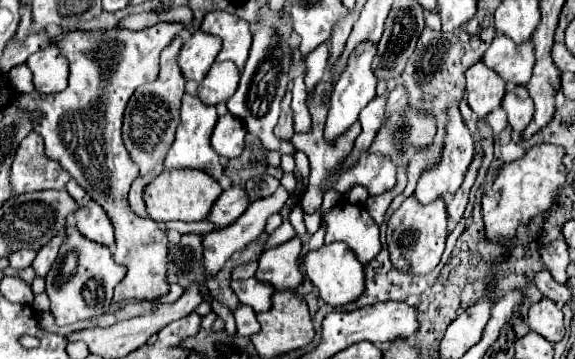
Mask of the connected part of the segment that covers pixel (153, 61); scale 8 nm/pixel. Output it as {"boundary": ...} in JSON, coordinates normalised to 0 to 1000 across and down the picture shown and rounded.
{"boundary":[[[270,67],[252,84],[169,84],[169,89],[144,89],[144,84],[110,84],[99,95],[89,123],[96,123],[106,150],[120,173],[120,245],[103,262],[75,267],[75,262],[37,262],[30,279],[33,306],[61,306],[71,312],[71,329],[57,334],[57,368],[64,368],[78,396],[78,429],[103,457],[137,507],[137,518],[155,518],[155,546],[179,574],[186,602],[200,630],[200,696],[197,719],[221,747],[221,769],[203,791],[200,830],[207,836],[256,836],[266,841],[270,830],[294,813],[290,791],[290,657],[287,641],[277,635],[270,613],[242,607],[228,591],[221,568],[221,535],[228,507],[238,496],[238,462],[224,446],[224,423],[217,423],[210,390],[210,334],[214,306],[221,295],[224,267],[242,245],[242,234],[266,228],[277,201],[277,150],[280,139],[318,84],[318,67]]]}

